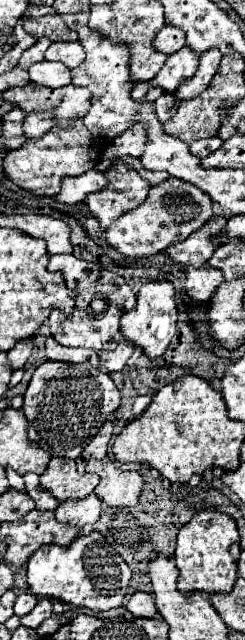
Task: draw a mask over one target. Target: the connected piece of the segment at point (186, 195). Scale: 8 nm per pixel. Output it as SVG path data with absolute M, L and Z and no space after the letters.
M167 178L165 182L151 186L143 204L125 212L107 228L107 242L115 246L123 256L151 256L185 240L189 234L197 232L211 216L213 202L209 196L205 196L205 192L181 178Z

